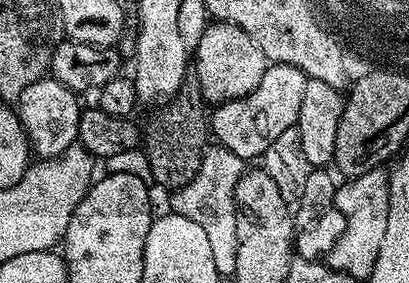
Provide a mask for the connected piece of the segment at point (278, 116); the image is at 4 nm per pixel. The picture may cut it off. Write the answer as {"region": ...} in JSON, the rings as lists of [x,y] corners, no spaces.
{"region":[[[272,63],[264,70],[262,81],[258,81],[258,85],[253,91],[211,108],[210,131],[214,136],[215,142],[219,146],[230,149],[230,153],[234,153],[239,159],[245,161],[251,161],[251,159],[259,160],[264,151],[270,149],[270,145],[274,145],[274,140],[281,133],[286,133],[286,129],[296,125],[298,113],[302,109],[302,97],[306,93],[308,80],[308,76],[302,73],[302,69],[298,69],[294,65]]]}

